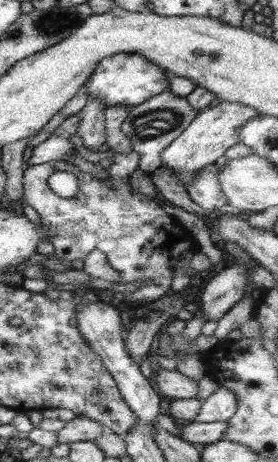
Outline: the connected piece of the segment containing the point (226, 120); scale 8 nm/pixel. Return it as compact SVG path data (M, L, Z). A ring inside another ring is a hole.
M221 101L217 107L200 111L190 126L182 131L182 134L166 147L166 150L162 151L160 155L162 167L172 169L175 176L179 178L178 182L187 184L198 170L215 164L216 159L224 156L226 150L238 144L239 127L260 115L258 111L250 107L228 101Z

